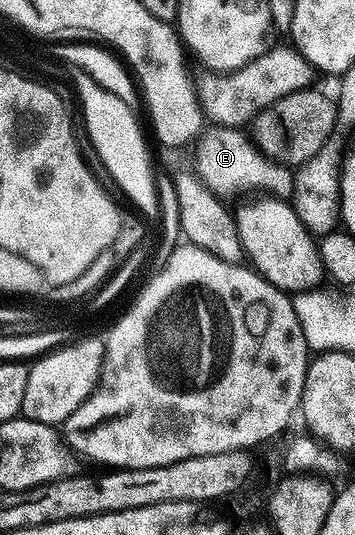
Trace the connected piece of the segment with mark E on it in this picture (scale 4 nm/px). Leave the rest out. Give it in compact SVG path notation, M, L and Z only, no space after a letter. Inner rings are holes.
M224 126L206 127L200 133L197 146L196 175L217 196L230 198L240 192L257 192L253 194L276 194L285 198L293 191L293 175L288 167L270 160L240 127ZM209 128L209 129L208 129Z

